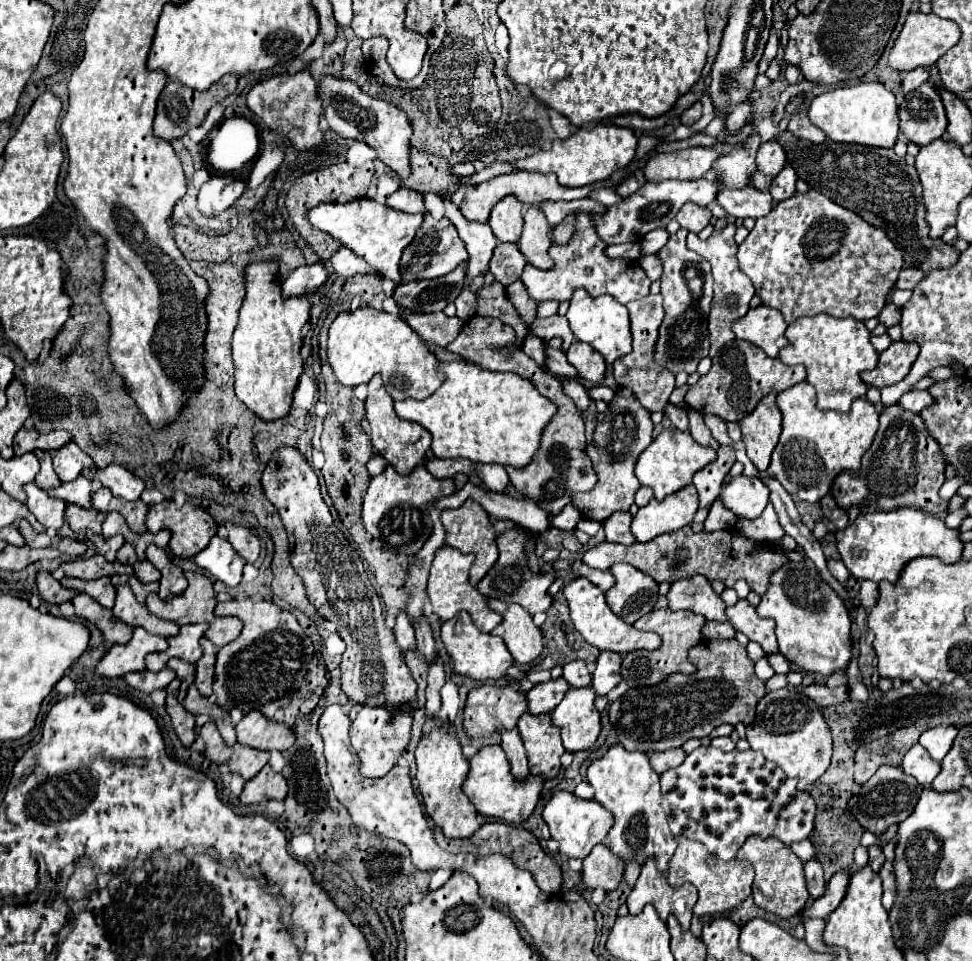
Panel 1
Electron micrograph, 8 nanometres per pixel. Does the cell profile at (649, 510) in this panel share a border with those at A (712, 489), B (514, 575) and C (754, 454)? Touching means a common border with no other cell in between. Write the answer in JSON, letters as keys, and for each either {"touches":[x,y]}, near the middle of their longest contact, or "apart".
{"A":{"touches":[697,494]},"B":"apart","C":"apart"}

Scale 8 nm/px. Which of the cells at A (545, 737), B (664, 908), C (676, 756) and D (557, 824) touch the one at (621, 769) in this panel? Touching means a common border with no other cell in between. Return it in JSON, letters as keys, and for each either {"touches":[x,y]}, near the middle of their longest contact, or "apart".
{"A":"apart","B":{"touches":[656,864]},"C":{"touches":[652,766]},"D":{"touches":[609,811]}}

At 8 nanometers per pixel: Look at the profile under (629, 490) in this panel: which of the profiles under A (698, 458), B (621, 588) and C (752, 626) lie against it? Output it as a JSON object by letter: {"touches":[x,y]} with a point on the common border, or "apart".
{"A":{"touches":[636,461]},"B":"apart","C":"apart"}

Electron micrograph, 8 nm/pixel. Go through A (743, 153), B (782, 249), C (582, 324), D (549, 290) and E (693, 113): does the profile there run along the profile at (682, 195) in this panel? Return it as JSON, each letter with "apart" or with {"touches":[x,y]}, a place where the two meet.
{"A":{"touches":[716,178]},"B":"apart","C":"apart","D":{"touches":[597,232]},"E":"apart"}

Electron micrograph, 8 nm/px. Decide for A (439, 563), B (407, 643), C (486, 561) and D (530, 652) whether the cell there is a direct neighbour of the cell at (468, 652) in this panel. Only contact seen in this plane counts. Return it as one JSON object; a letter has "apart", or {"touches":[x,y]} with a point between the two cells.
{"A":{"touches":[470,618]},"B":"apart","C":"apart","D":{"touches":[504,644]}}

